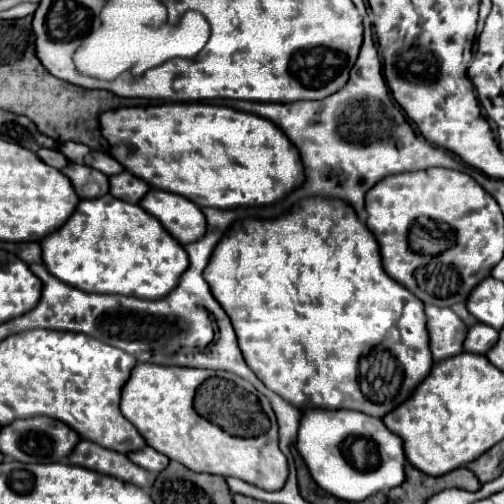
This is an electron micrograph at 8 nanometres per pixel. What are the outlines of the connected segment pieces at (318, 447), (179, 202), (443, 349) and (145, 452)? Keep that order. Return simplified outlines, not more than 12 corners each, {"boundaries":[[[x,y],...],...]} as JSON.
{"boundaries":[[[303,410],[317,486],[359,502],[405,480],[401,438],[357,410]],[[151,188],[139,206],[179,244],[205,234],[203,212],[179,194]],[[425,306],[433,360],[461,354],[467,326],[451,308]],[[149,446],[127,454],[129,460],[149,472],[161,472],[167,456]]]}

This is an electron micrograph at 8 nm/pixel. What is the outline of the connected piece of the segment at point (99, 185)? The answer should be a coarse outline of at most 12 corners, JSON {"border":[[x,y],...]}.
{"border":[[69,162],[61,172],[79,198],[109,192],[109,178],[99,170]]}

